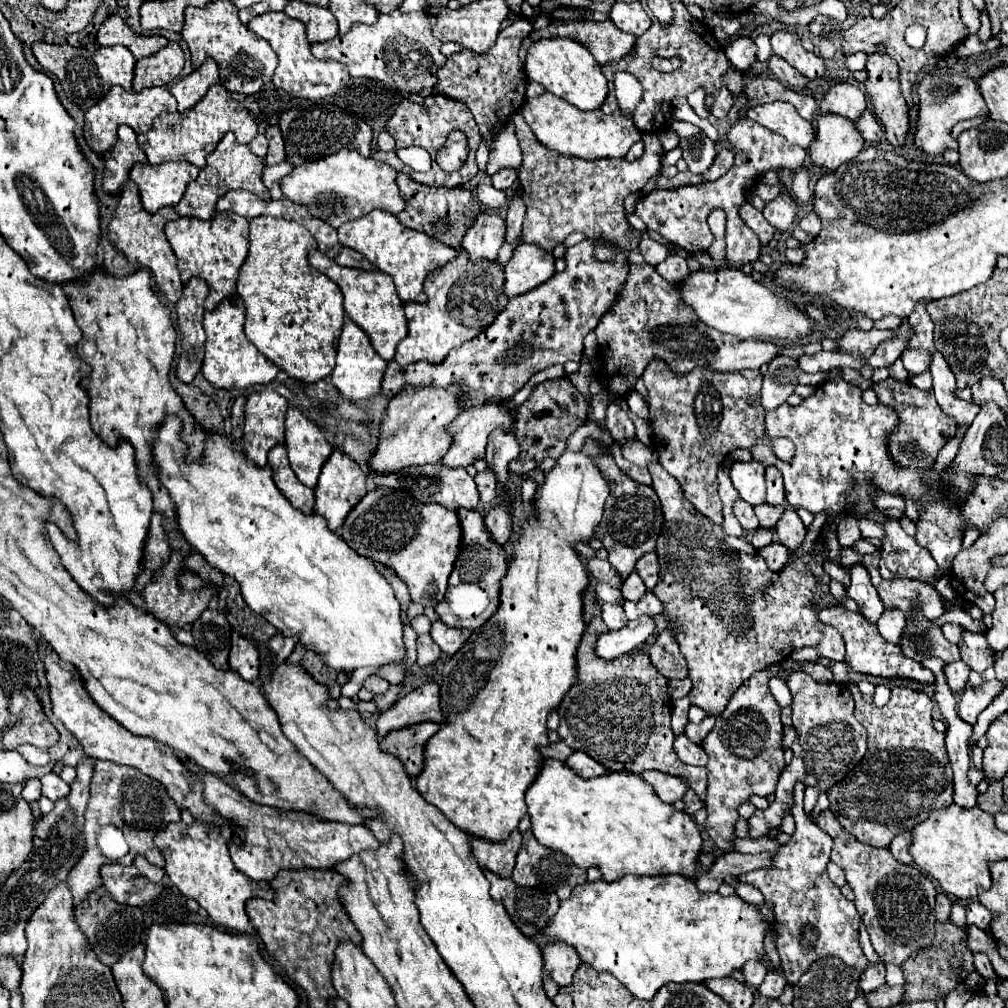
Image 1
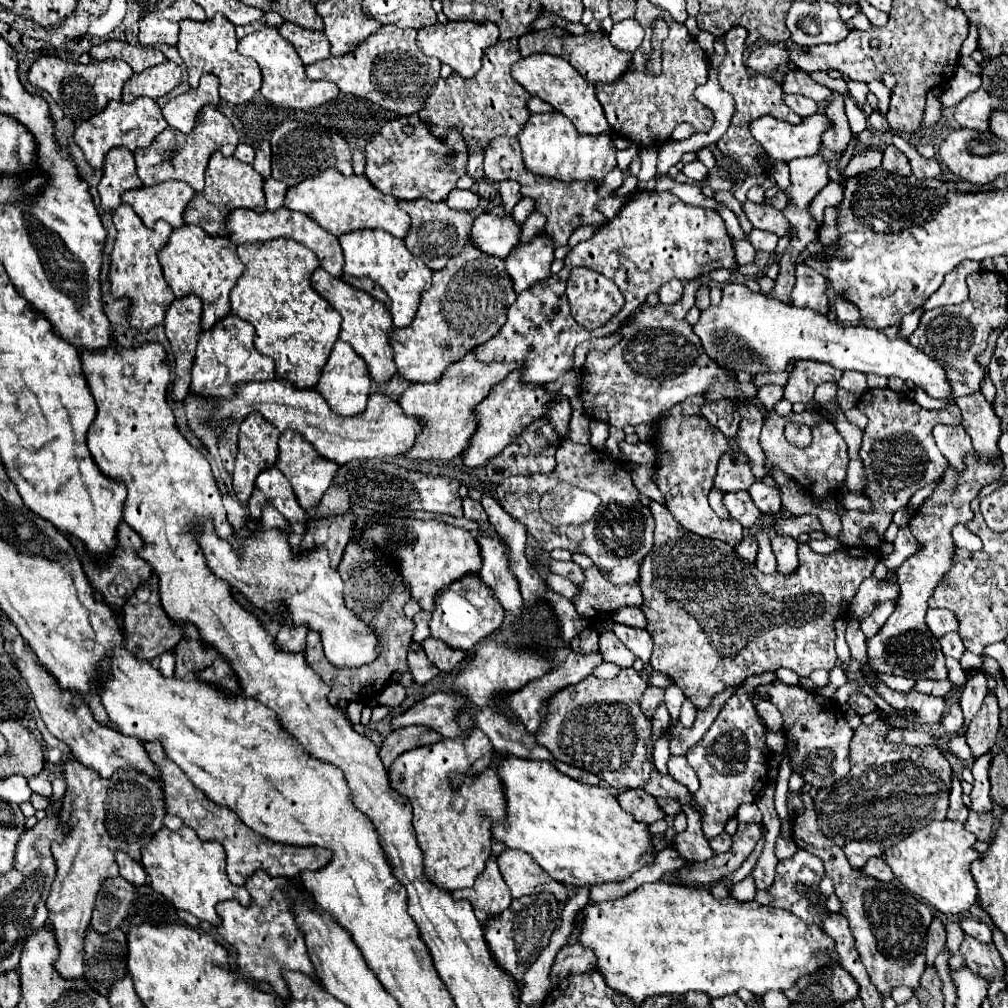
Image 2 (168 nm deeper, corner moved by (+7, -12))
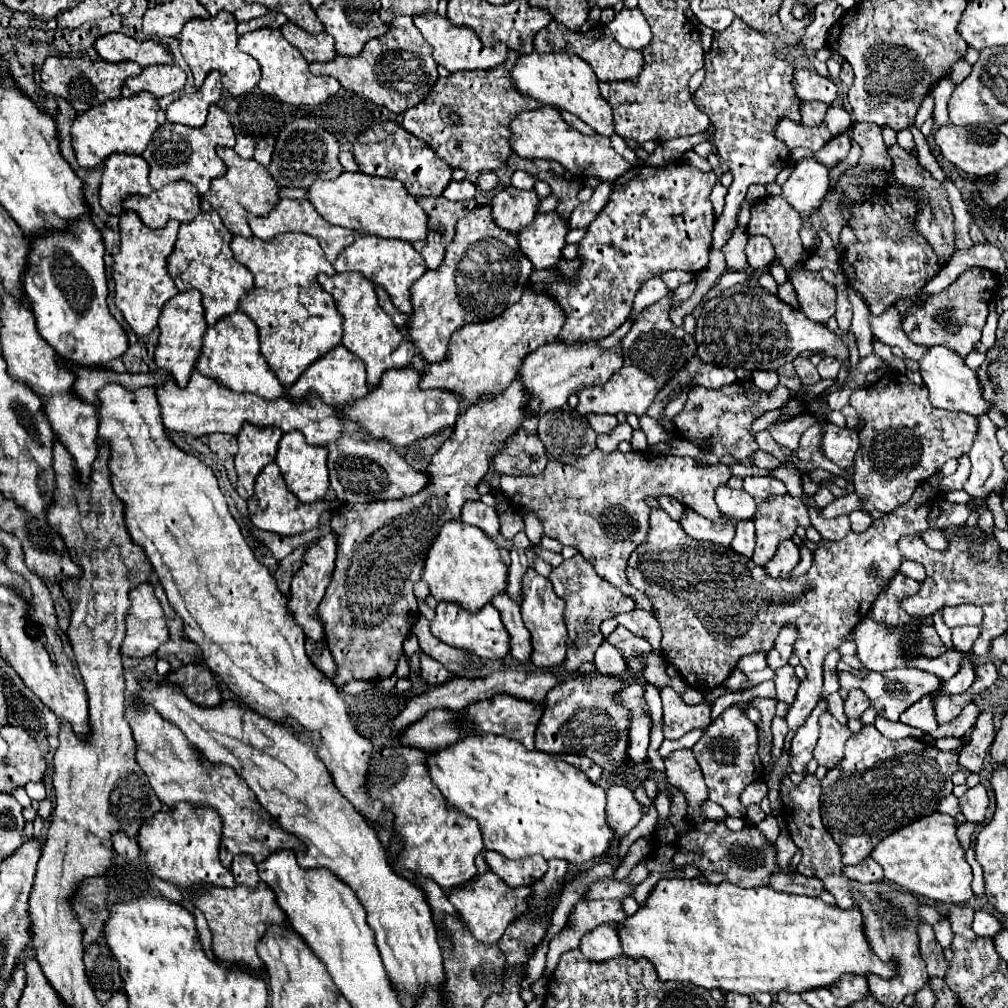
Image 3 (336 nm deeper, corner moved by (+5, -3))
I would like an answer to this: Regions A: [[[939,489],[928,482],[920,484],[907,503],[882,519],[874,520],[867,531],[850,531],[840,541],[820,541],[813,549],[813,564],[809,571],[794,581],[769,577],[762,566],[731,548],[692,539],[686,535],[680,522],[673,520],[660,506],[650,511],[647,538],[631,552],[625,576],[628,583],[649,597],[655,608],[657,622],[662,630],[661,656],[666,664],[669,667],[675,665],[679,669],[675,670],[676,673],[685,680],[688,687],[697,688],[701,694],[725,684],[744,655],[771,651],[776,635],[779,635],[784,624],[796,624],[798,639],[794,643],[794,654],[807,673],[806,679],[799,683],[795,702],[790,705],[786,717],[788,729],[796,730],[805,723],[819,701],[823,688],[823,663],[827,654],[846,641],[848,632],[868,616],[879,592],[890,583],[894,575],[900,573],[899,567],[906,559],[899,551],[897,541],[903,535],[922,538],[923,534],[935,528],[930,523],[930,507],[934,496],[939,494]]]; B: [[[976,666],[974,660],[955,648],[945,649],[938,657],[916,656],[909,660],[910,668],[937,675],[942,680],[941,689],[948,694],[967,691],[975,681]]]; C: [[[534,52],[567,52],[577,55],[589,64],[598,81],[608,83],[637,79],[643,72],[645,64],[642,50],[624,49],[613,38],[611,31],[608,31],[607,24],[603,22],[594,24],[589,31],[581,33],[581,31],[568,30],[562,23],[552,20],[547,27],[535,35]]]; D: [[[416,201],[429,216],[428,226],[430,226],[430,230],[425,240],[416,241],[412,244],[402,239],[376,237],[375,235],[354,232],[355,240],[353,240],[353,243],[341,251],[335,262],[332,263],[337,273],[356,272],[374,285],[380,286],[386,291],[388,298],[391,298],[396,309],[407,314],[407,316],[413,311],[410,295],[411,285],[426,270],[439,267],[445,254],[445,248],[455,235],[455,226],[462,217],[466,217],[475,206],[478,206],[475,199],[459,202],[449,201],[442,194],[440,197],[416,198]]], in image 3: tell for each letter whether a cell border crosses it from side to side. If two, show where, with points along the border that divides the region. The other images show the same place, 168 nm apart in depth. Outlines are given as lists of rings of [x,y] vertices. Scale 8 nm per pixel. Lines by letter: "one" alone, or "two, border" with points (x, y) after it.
A: one
B: two, border (965, 655), (959, 661), (959, 668), (942, 682)
C: one
D: two, border (413, 244), (412, 246), (422, 257), (423, 266), (426, 269)

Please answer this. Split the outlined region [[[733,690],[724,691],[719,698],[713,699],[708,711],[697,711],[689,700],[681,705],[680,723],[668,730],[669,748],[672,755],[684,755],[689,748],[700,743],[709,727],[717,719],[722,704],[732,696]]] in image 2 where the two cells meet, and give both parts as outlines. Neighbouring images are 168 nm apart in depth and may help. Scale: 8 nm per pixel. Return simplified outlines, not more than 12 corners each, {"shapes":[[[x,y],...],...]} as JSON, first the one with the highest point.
{"shapes":[[[733,690],[698,711],[691,728],[676,723],[668,730],[672,755],[684,755],[700,743]],[[685,700],[681,705],[680,723],[691,728],[697,719],[697,709]]]}

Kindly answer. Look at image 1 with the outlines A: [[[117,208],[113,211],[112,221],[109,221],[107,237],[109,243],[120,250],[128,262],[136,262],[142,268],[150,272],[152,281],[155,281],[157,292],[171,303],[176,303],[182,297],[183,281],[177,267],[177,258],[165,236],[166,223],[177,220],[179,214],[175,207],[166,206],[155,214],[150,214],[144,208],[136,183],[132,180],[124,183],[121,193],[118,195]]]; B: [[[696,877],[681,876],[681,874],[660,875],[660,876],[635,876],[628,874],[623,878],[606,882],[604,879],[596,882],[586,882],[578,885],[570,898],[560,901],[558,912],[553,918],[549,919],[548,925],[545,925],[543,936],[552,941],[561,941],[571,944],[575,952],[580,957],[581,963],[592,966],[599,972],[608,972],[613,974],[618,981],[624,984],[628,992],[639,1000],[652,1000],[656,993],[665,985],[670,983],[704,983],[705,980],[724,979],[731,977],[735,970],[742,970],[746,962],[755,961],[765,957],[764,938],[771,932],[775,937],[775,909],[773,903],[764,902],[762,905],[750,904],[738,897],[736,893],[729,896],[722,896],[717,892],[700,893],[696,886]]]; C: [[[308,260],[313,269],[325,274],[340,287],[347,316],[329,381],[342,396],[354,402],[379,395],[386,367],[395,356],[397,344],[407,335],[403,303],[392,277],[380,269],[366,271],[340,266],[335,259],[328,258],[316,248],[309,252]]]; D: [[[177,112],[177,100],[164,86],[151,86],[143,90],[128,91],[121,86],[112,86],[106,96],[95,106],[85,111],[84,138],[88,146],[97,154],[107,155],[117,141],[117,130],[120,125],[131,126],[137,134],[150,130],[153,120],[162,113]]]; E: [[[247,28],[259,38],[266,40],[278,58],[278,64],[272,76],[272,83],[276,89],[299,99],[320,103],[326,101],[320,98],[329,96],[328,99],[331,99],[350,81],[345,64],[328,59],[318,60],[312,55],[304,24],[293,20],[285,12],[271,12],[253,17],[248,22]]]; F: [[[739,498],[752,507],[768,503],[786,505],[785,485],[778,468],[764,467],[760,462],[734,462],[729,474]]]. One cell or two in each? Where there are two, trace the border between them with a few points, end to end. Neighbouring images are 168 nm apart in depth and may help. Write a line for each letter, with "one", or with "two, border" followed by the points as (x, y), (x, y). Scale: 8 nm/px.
A: one
B: one
C: two, border (347, 319), (351, 319), (366, 334), (373, 349), (389, 362)
D: one
E: one
F: two, border (765, 467), (765, 485), (765, 502)

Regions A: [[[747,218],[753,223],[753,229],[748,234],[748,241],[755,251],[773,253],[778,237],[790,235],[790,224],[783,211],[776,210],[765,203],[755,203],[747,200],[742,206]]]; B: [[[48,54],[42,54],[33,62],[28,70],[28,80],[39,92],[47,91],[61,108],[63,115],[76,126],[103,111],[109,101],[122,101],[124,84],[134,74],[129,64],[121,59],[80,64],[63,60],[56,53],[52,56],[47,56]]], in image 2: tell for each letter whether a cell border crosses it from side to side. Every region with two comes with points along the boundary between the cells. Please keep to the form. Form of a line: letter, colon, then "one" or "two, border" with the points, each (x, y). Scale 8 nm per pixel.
A: two, border (753, 227), (772, 231), (777, 237)
B: one

